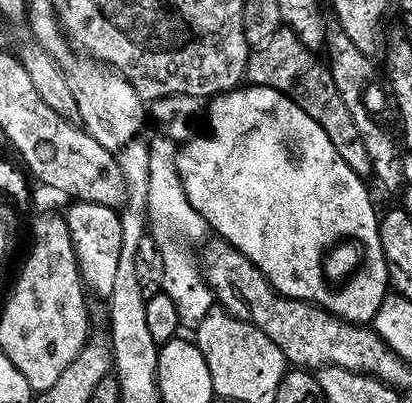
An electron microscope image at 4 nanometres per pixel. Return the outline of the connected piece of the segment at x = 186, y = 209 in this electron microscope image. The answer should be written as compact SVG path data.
M168 136L152 139L150 154L150 198L148 208L148 221L151 223L151 236L159 244L163 252L163 280L165 281L164 293L175 300L175 308L179 310L179 320L182 327L189 332L196 331L198 326L207 320L207 316L214 313L215 299L213 290L209 286L209 281L205 279L205 272L202 263L197 263L196 250L200 248L201 241L205 237L210 237L211 231L209 223L205 221L205 216L193 207L191 200L185 191L183 180L177 171L175 161L175 143Z

